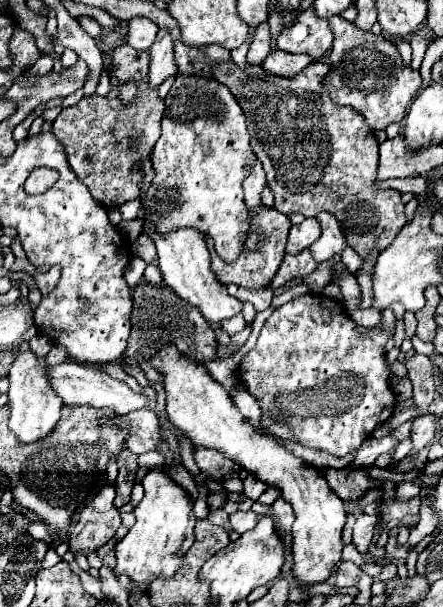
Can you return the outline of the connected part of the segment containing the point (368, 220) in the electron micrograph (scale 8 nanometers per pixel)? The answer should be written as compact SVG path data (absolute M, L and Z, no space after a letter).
M226 60L224 64L222 64L222 62L220 62L220 64L214 62L214 64L212 64L212 72L214 72L214 78L216 78L218 82L222 82L222 84L226 84L226 86L230 88L230 92L234 94L234 98L238 100L240 108L244 110L244 114L246 114L246 118L248 118L250 146L252 146L256 158L262 162L264 172L266 172L266 178L268 178L268 182L270 182L270 188L272 188L272 192L274 192L274 196L276 196L274 206L276 206L282 214L300 212L302 216L316 216L316 212L322 212L322 210L332 212L332 214L336 216L336 220L340 222L340 226L342 226L342 232L344 232L344 236L346 236L346 240L348 240L348 246L352 246L364 262L368 260L368 254L370 254L372 250L378 250L378 252L380 252L380 250L388 248L388 244L392 242L390 238L394 238L394 236L400 232L400 228L404 226L404 222L406 222L406 216L404 214L405 205L398 191L384 190L384 192L380 192L380 188L374 186L376 168L378 168L378 142L376 142L376 136L372 134L372 130L368 128L368 124L364 124L364 118L362 118L358 112L354 112L354 108L332 104L332 100L330 100L330 96L328 96L328 90L326 90L326 84L324 84L326 74L330 72L328 64L324 64L324 62L312 62L312 64L308 64L304 70L300 70L300 72L298 72L296 76L292 76L292 78L274 76L274 74L266 72L262 66L246 66L246 68L240 68L234 60Z

